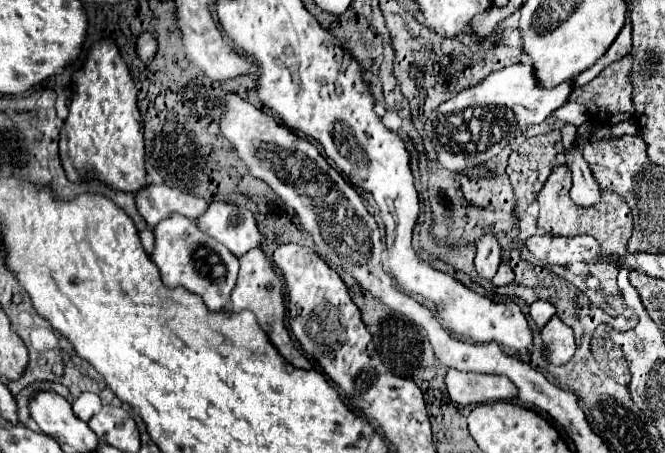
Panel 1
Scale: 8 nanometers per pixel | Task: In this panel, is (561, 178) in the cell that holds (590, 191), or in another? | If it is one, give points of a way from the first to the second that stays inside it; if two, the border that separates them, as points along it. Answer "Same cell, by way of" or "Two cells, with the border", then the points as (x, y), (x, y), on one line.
Two cells, with the border (565, 164), (570, 168), (573, 175), (570, 197), (574, 200), (574, 203), (582, 207), (593, 207), (600, 204), (602, 190)

